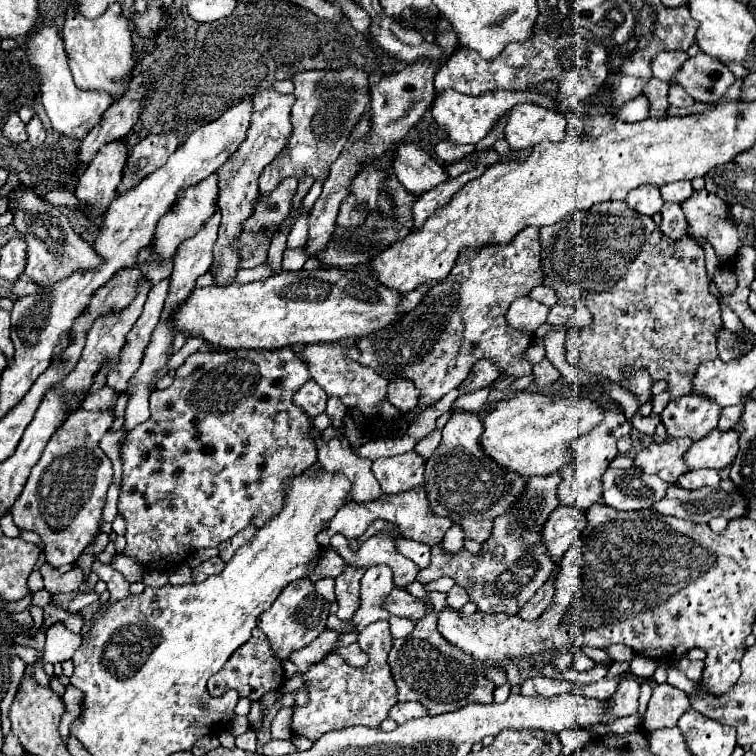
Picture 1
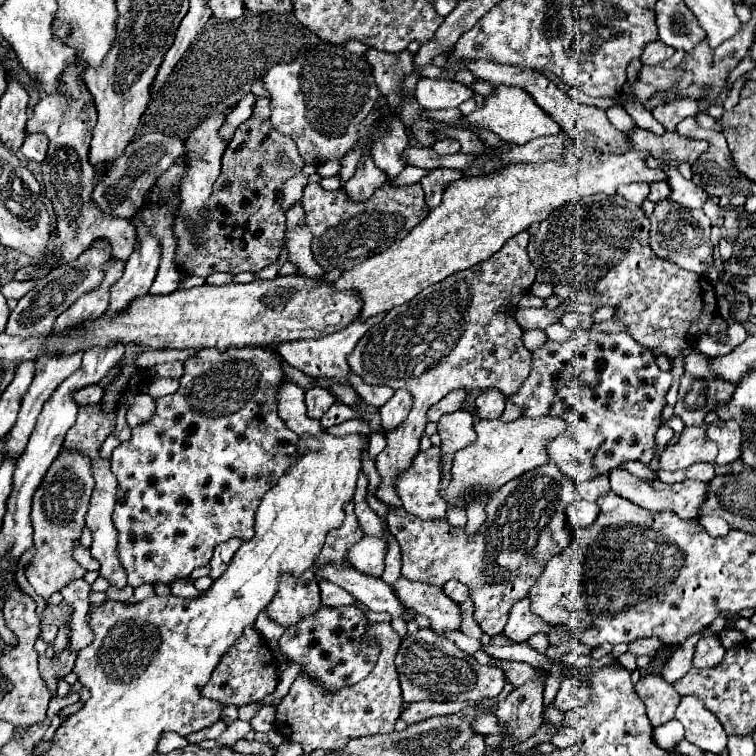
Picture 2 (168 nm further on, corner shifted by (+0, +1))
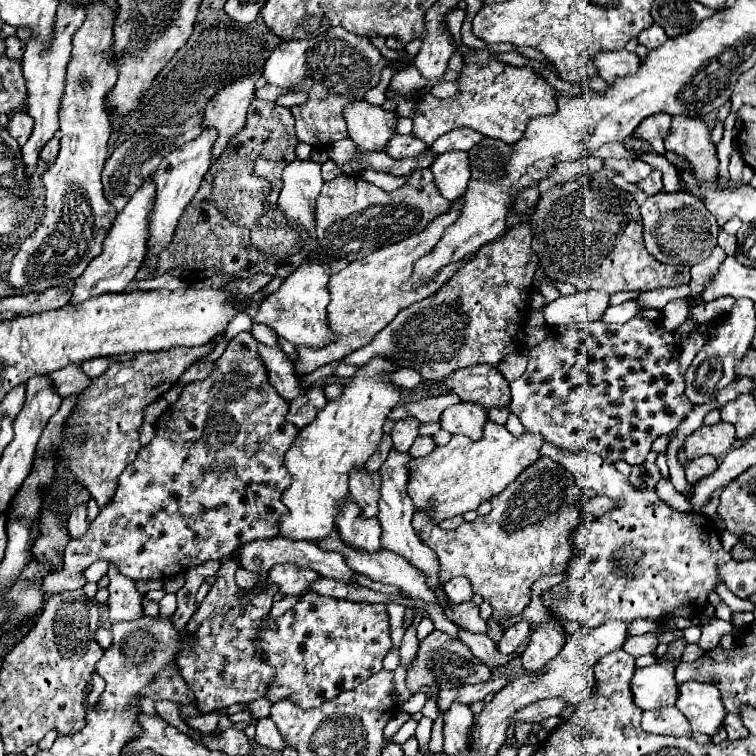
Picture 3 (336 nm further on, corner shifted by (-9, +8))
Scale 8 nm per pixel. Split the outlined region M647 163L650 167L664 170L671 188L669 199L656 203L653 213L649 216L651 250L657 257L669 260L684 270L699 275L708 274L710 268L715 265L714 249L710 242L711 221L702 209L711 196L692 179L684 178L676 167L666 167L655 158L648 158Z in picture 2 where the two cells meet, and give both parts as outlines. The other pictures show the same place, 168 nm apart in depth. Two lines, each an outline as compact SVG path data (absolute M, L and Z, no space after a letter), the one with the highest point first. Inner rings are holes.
M648 158L648 166L664 170L668 176L668 185L670 185L671 192L669 200L673 200L685 208L703 209L706 201L711 197L705 190L695 184L691 179L686 179L676 167L666 167L655 158Z
M669 199L662 200L655 206L649 216L649 245L654 254L692 273L708 274L715 265L713 244L710 242L711 221L708 216L702 209L685 208Z

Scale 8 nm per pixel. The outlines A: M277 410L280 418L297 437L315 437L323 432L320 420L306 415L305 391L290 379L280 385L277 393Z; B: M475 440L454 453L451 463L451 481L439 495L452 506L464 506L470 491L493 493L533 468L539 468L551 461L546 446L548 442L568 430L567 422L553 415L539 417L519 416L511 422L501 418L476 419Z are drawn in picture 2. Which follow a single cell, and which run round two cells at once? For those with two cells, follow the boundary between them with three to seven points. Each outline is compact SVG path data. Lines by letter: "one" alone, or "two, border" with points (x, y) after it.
A: one
B: one

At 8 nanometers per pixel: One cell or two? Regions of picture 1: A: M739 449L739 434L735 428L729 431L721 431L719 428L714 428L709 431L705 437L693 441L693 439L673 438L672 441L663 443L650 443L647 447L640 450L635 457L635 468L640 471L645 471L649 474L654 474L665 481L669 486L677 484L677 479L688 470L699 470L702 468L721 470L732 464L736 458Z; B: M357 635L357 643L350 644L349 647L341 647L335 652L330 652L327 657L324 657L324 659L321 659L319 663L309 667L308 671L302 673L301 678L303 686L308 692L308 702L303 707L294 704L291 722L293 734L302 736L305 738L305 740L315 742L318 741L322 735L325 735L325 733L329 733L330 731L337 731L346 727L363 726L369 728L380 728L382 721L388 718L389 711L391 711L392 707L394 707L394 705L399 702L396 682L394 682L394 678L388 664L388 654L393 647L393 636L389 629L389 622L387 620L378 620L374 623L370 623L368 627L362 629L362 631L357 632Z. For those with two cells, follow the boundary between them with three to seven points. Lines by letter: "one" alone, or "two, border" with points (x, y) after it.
A: two, border (693, 441), (682, 457), (688, 469)
B: two, border (357, 643), (368, 657), (365, 664), (360, 666), (351, 665), (335, 652)

